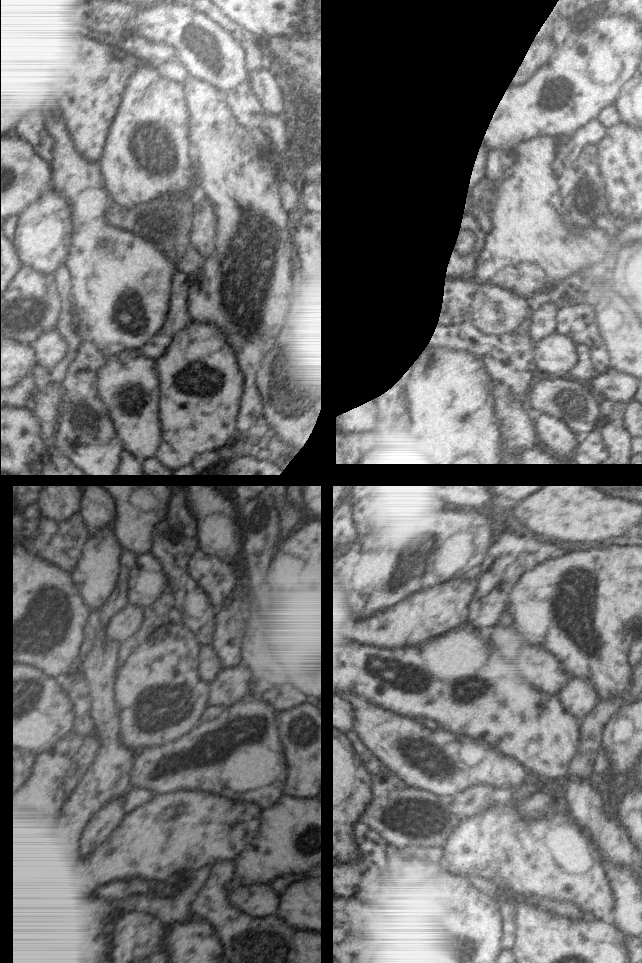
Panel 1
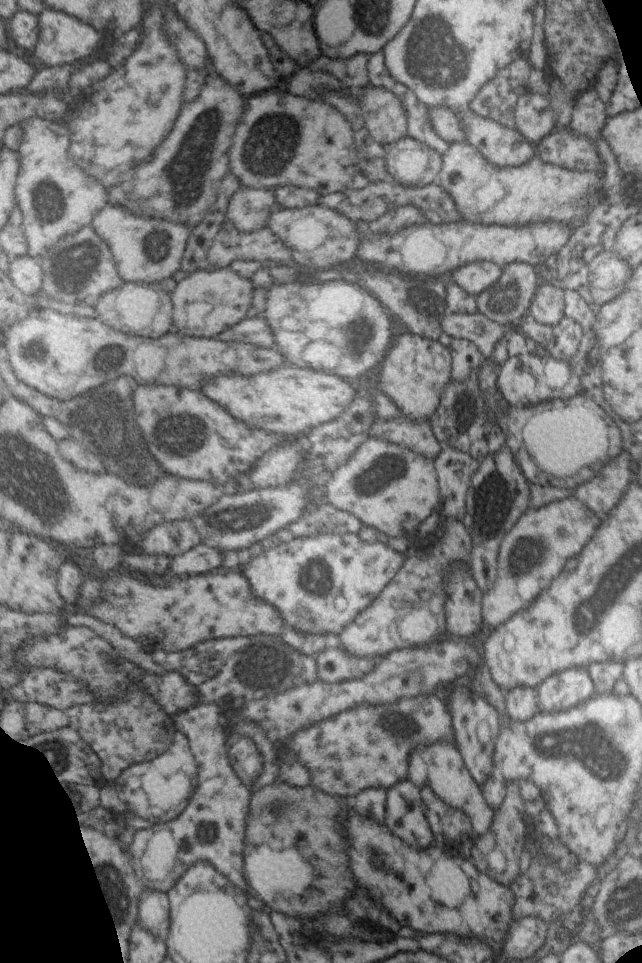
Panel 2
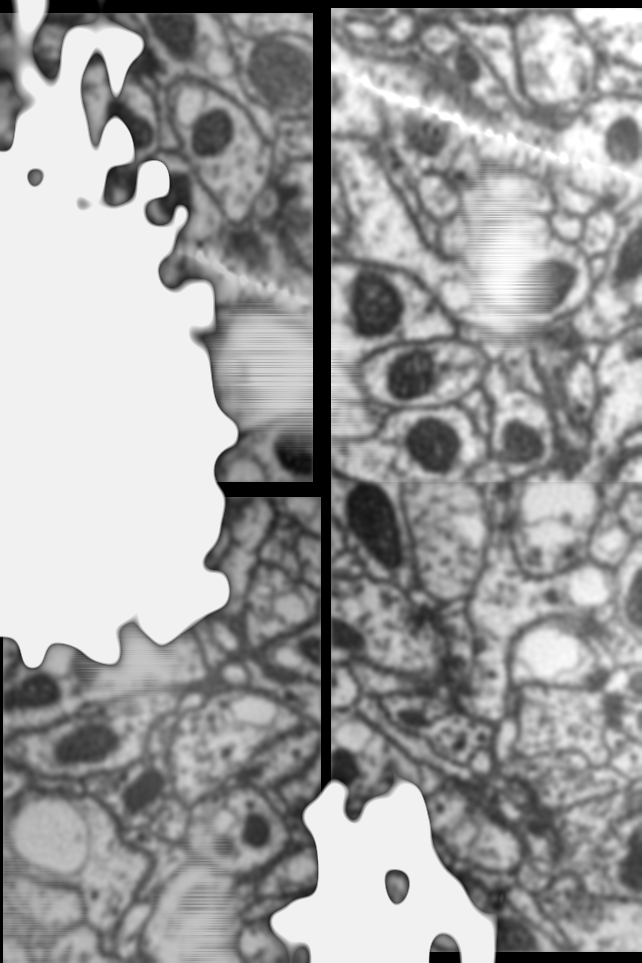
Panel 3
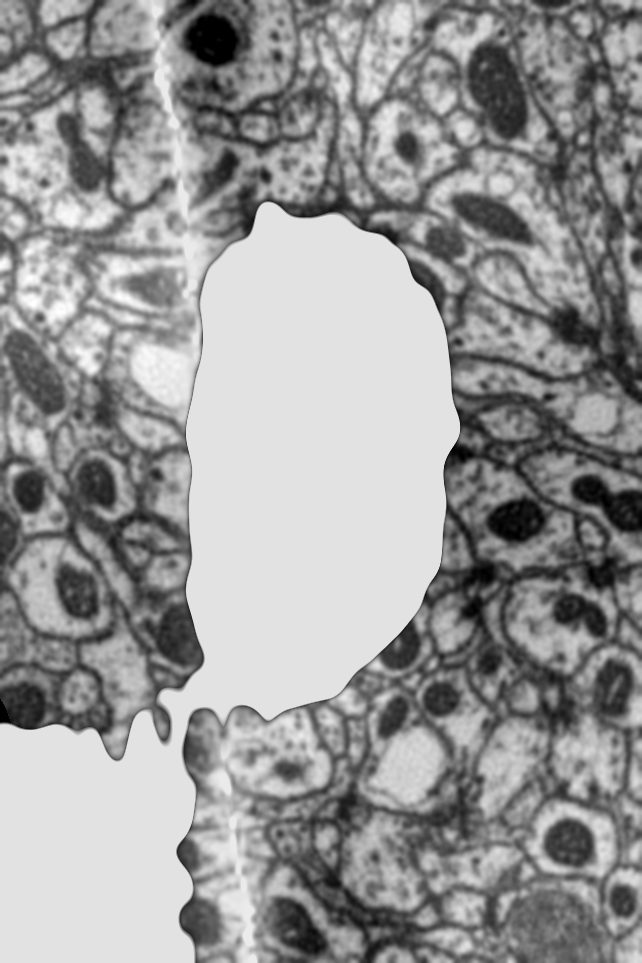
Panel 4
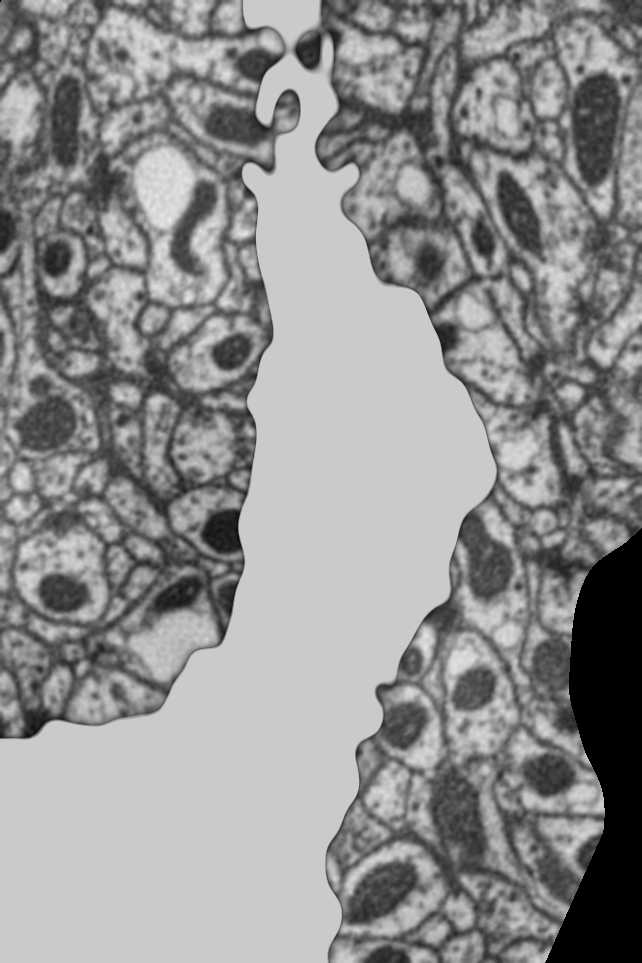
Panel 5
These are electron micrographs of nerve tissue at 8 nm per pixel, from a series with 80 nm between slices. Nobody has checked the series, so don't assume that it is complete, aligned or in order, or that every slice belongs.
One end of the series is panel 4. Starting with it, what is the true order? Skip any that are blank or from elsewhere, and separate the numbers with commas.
4, 5, 3, 1, 2

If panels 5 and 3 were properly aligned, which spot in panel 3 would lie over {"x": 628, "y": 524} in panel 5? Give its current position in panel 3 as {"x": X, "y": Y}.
{"x": 613, "y": 838}

